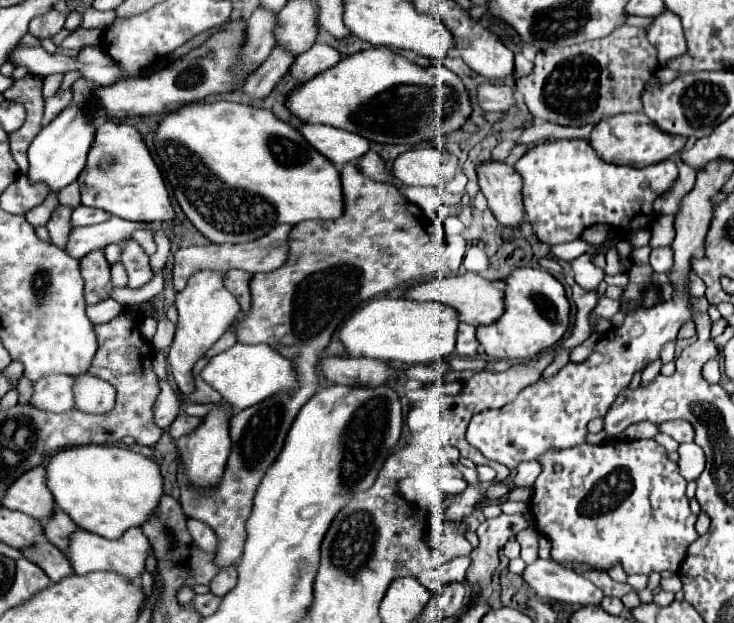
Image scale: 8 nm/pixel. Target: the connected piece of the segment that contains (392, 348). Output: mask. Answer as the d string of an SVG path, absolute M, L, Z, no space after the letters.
M373 298L355 310L339 326L339 340L345 346L347 356L377 358L383 362L407 362L407 364L429 364L447 360L455 350L457 332L457 312L441 302L413 302L405 298Z

